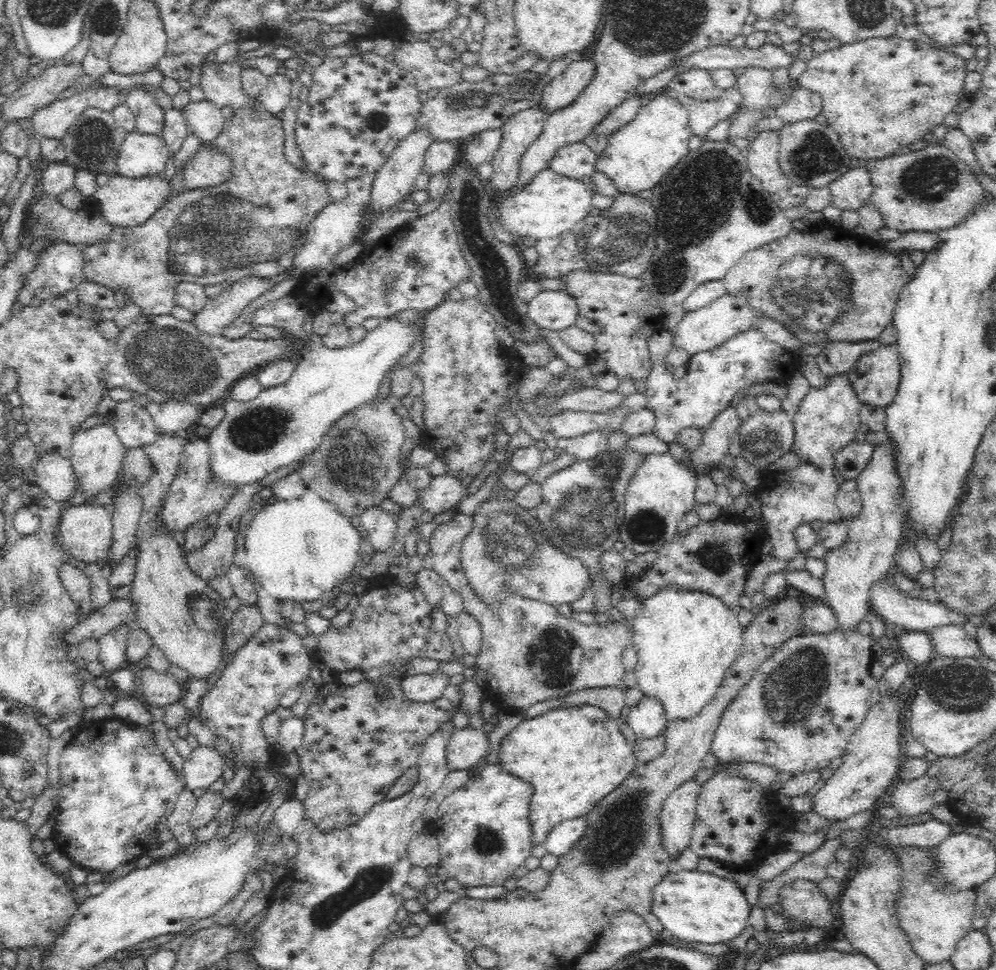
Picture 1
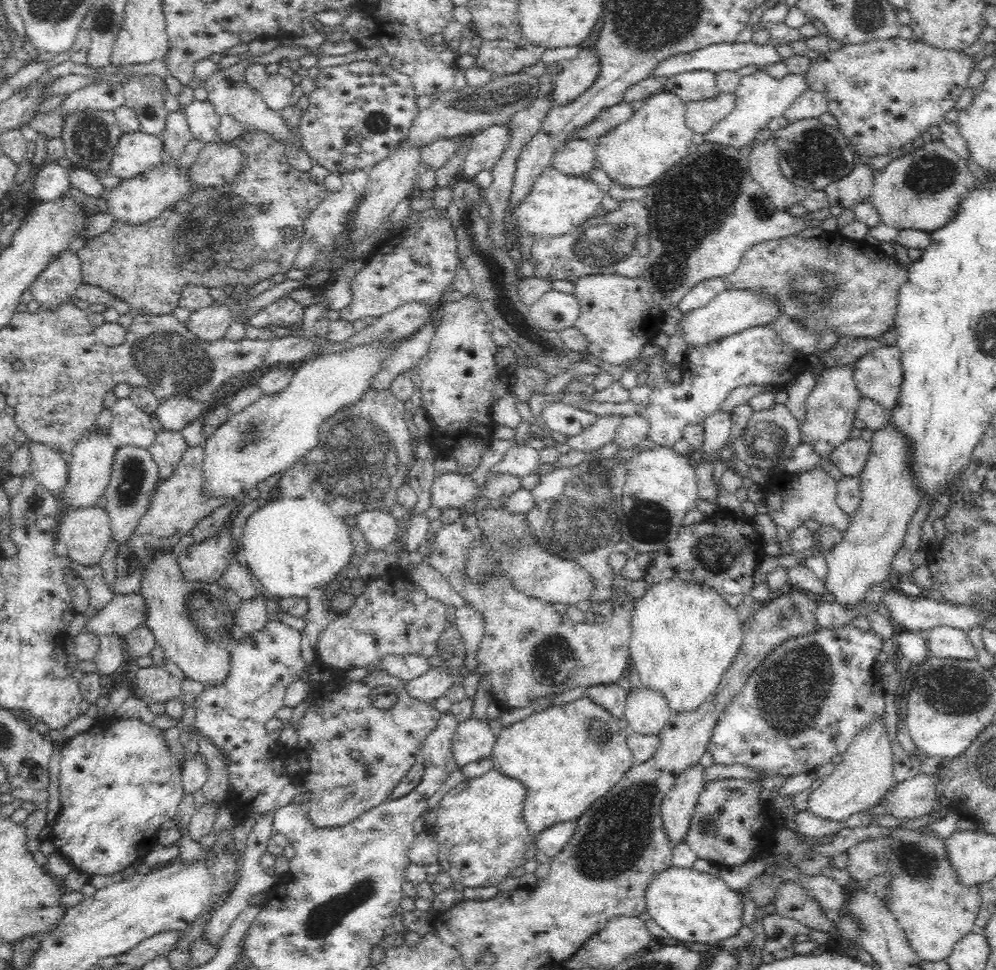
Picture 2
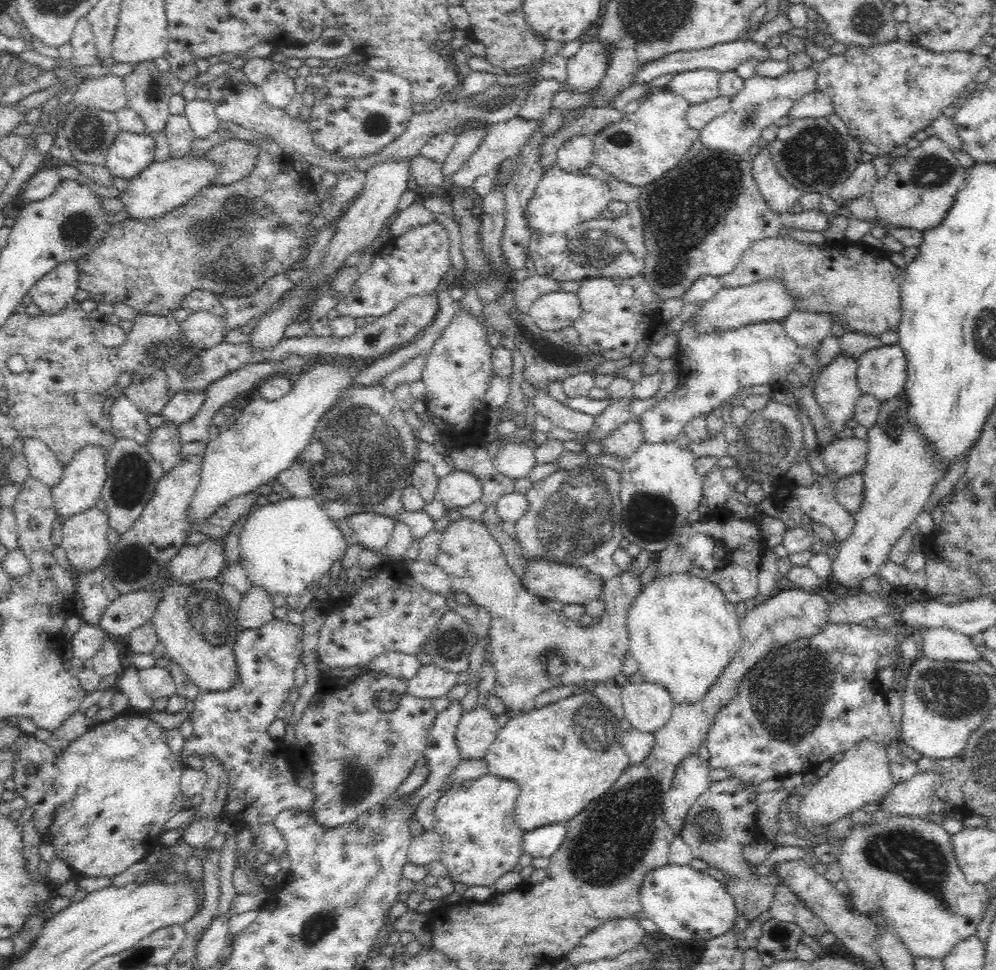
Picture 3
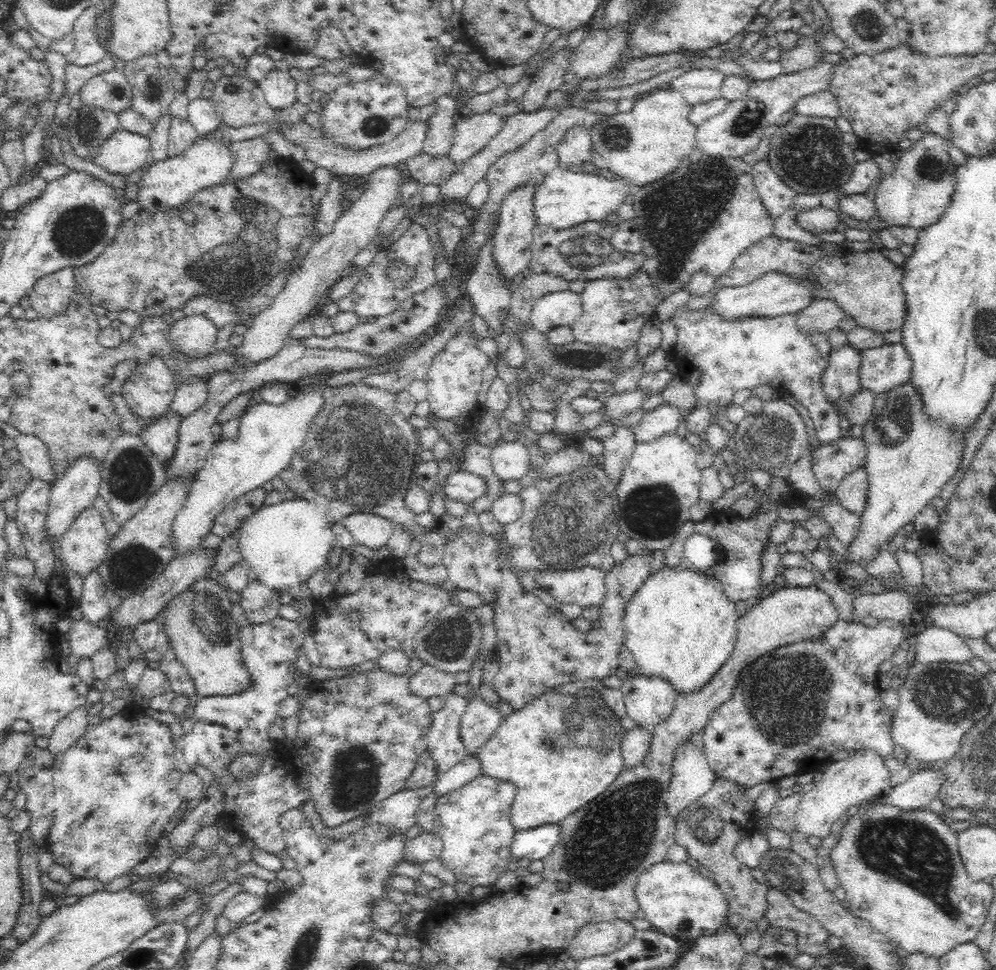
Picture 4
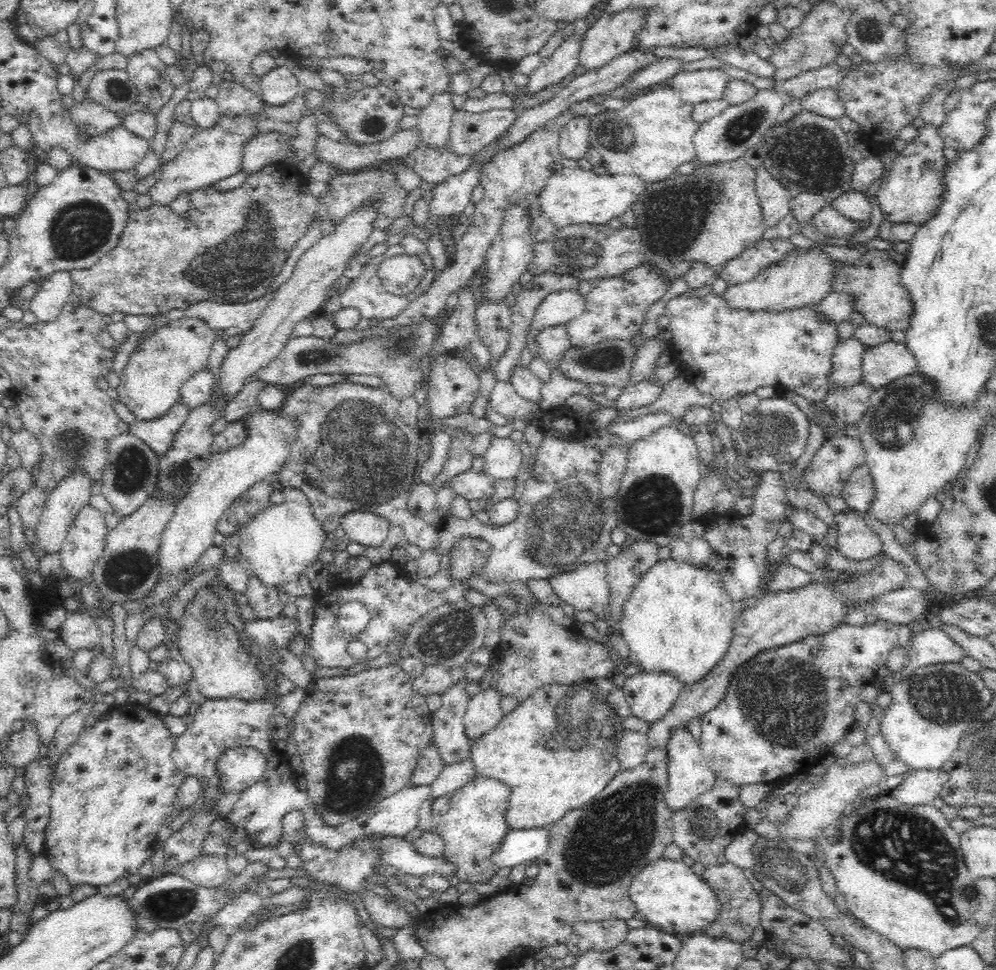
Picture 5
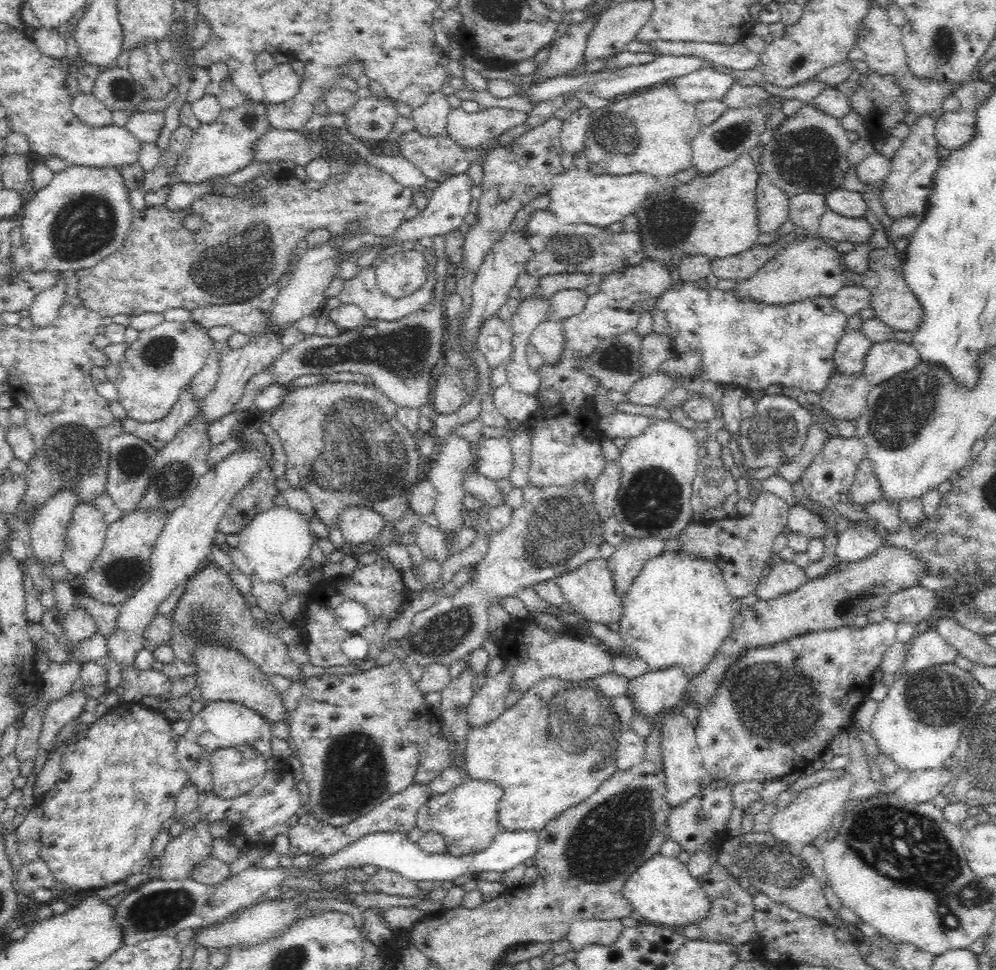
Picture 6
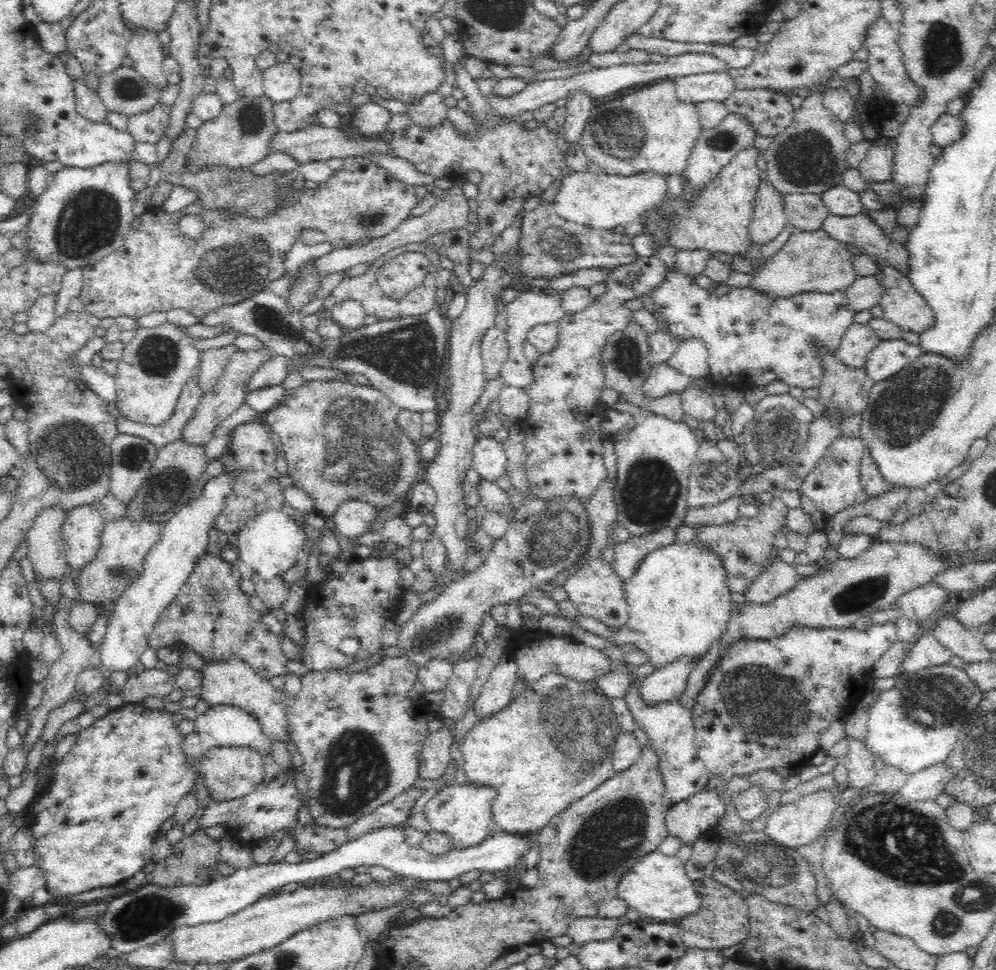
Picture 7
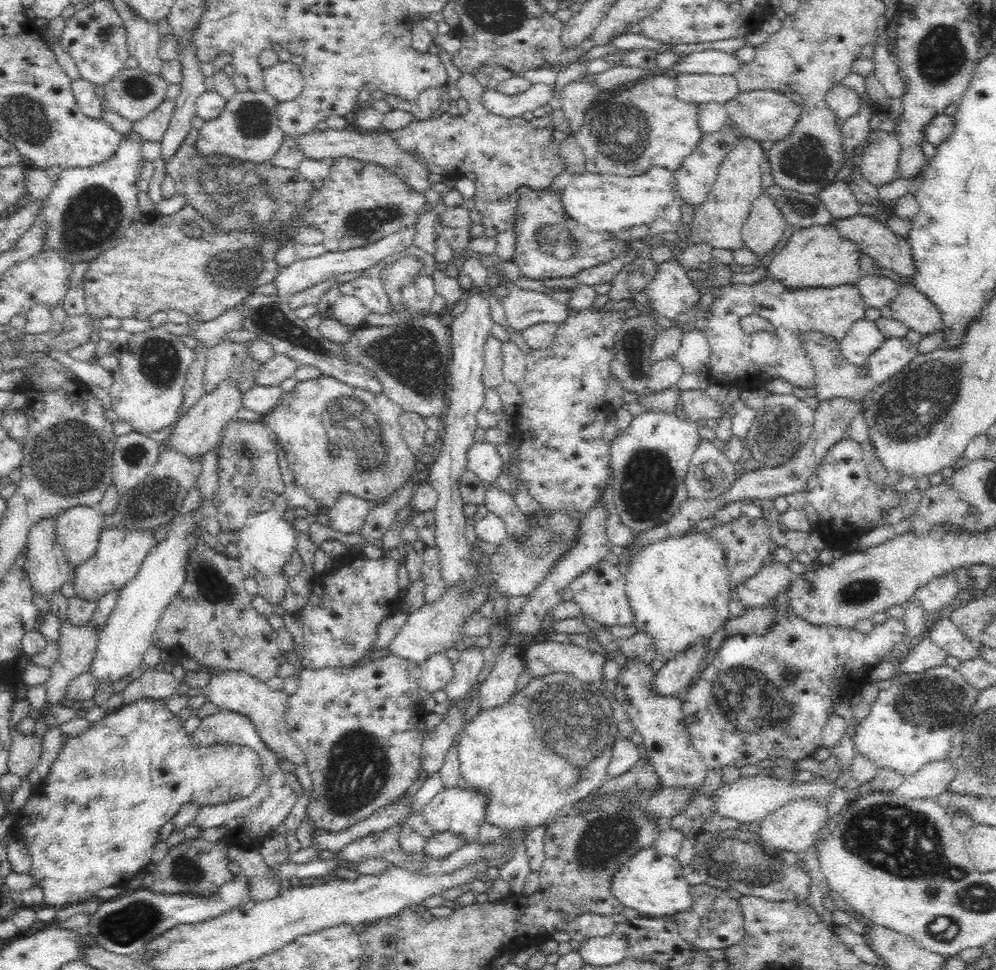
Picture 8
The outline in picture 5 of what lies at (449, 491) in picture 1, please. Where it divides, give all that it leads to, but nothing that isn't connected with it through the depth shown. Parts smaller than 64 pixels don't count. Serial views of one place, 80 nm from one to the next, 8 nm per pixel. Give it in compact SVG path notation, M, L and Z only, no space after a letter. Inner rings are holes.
M471 469L458 474L450 481L457 496L464 497L467 501L488 501L495 494L493 480L485 473L474 472Z

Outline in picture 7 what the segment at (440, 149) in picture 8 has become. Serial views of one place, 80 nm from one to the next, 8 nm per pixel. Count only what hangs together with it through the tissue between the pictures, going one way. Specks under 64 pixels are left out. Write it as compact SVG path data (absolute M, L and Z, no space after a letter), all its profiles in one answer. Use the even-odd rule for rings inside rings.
M456 62L453 64L455 71L455 86L462 90L464 99L470 103L469 114L479 127L473 135L462 135L456 131L454 124L447 118L438 126L422 129L421 126L413 123L410 127L395 132L389 132L389 143L391 152L395 156L409 160L418 172L436 176L436 178L446 178L447 180L456 180L463 178L469 170L478 170L482 180L477 184L478 196L475 198L478 202L478 226L479 230L474 235L470 235L470 247L474 250L490 249L491 244L502 235L502 232L509 226L512 226L520 216L525 198L529 196L541 195L552 182L567 176L572 170L567 166L563 155L556 145L556 134L560 125L554 122L553 117L546 119L541 126L532 130L524 129L522 124L510 123L498 124L498 117L493 114L494 110L487 104L485 97L480 92L477 80L474 79L467 71L464 64Z

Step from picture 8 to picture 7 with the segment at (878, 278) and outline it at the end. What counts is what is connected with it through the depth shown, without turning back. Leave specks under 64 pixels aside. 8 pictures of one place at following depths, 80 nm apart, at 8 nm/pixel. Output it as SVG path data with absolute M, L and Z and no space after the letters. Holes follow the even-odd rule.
M859 276L849 287L844 289L846 307L860 312L874 308L880 302L884 289L880 281L873 276Z

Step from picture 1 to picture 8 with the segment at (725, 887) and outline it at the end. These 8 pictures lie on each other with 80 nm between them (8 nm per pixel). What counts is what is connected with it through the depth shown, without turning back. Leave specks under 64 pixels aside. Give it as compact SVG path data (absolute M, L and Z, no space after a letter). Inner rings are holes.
M655 845L642 847L622 863L613 874L610 885L612 896L624 907L640 912L640 916L663 919L692 908L689 888L690 884L684 878L683 866L678 863L677 857L663 855Z

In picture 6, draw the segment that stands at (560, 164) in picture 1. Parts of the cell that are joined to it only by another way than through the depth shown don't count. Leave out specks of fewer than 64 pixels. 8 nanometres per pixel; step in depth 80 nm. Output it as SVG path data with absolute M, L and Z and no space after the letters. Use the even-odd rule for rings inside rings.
M586 105L576 108L569 119L563 120L560 134L562 150L570 154L583 151L586 127L590 121L591 110Z

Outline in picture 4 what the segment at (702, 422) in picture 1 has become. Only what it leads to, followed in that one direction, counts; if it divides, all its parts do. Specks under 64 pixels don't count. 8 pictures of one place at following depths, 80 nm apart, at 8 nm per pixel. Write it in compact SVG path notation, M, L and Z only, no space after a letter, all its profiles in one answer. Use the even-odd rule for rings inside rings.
M707 303L702 309L690 310L680 306L670 321L675 326L676 343L670 351L678 367L678 375L694 387L696 402L689 409L706 407L709 403L727 405L738 390L752 390L768 384L784 392L808 409L816 428L820 445L841 438L842 426L836 409L830 405L822 391L822 374L832 351L828 334L812 331L800 333L795 314L777 317L752 317L728 322L714 313ZM662 404L654 410L646 411L641 421L632 426L636 443L654 442L664 434L676 434L680 422L684 420L675 406Z

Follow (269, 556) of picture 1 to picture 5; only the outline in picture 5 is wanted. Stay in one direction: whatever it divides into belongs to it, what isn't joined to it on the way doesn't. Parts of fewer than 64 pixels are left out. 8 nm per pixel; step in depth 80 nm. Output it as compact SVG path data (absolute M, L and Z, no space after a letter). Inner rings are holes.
M291 501L271 505L236 532L240 537L240 556L246 560L249 573L265 586L278 588L294 584L309 566L324 561L325 533L311 507Z

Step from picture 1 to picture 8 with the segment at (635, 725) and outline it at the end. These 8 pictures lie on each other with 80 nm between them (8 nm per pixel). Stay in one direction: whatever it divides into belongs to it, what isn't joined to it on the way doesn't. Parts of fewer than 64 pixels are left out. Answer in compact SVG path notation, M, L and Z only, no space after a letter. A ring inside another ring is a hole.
M700 641L664 662L652 678L652 691L658 695L672 695L674 698L678 693L686 691L703 666L706 650L708 642Z

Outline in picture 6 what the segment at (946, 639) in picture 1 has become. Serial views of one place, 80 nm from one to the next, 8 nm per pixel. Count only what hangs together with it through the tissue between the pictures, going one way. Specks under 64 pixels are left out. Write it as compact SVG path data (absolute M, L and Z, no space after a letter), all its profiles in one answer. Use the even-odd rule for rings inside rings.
M930 629L910 642L903 668L907 673L913 673L929 666L952 663L957 655L937 631Z

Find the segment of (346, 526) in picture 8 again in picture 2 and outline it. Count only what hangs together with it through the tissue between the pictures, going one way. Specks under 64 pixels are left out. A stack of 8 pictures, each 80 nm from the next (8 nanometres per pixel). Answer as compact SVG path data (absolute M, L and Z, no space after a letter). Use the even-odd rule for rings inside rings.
M363 511L351 519L350 522L362 531L366 542L368 542L370 548L374 550L384 550L397 536L397 521L387 511Z

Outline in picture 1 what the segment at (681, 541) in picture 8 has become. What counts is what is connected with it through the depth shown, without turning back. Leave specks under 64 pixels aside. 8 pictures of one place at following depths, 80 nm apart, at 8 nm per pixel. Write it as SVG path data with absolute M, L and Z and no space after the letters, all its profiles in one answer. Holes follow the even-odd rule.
M664 586L662 589L658 589L658 592L653 594L650 598L642 600L640 613L632 619L632 623L632 645L637 653L637 663L632 671L637 680L637 688L642 690L643 694L646 696L658 698L660 703L664 705L664 711L666 712L667 718L672 721L693 718L716 694L718 687L725 677L726 671L739 655L739 650L743 641L743 632L745 631L745 629L742 628L742 625L738 623L736 611L729 606L726 606L718 597L702 591L681 591L676 586Z

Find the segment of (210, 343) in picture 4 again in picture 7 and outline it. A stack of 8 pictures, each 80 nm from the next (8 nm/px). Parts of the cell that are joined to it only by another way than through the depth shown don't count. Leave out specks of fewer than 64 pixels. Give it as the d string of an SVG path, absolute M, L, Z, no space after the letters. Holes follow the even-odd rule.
M164 322L154 328L138 328L117 359L115 403L120 414L132 422L161 426L172 413L186 382L201 363L201 353L194 346L196 338L185 335L179 326Z

